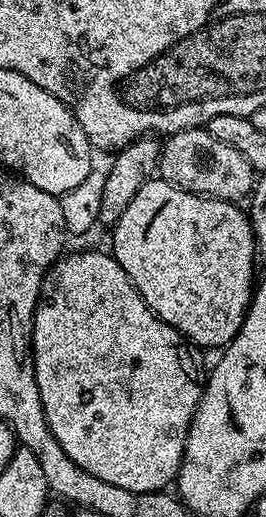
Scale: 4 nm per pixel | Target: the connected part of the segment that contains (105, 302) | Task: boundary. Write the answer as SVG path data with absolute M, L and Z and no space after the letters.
M110 252L69 253L60 256L43 276L43 292L39 304L35 306L35 326L31 332L37 391L41 391L41 407L45 411L49 431L53 431L57 443L65 447L65 455L69 455L69 459L73 459L77 467L89 471L89 475L97 475L97 479L105 479L105 483L113 483L113 487L125 487L125 491L134 493L158 493L166 490L167 484L170 481L172 484L179 476L183 452L187 446L187 432L191 429L191 420L195 417L195 411L203 394L204 354L150 309L142 295L136 291L129 275L125 275L125 271L115 262Z

